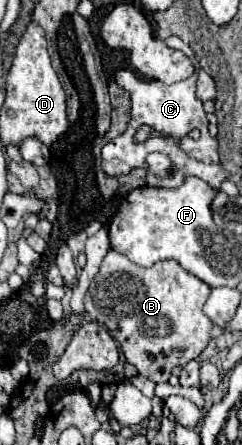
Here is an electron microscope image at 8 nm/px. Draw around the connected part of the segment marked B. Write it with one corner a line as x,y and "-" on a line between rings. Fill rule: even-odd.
111,250
87,290
85,312
109,330
119,342
125,360
133,364
141,376
161,384
169,380
175,366
185,366
207,346
213,322
205,316
203,304
209,292
211,288
203,280
175,260
161,260
143,268

